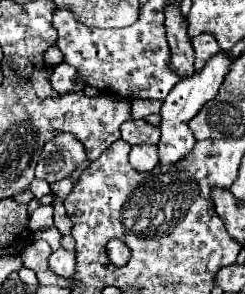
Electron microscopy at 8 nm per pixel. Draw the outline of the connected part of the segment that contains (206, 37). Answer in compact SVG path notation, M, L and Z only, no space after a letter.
M202 34L202 36L196 36L192 38L192 46L194 46L194 52L196 52L196 70L202 70L204 64L220 52L214 36L210 34Z

